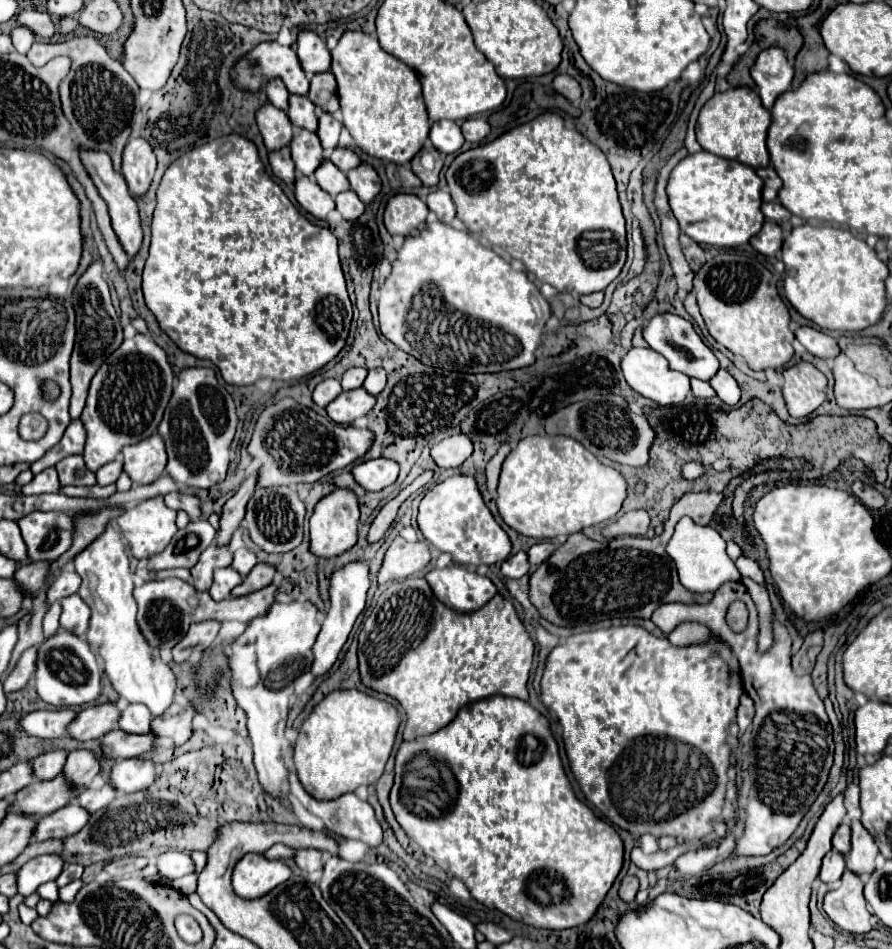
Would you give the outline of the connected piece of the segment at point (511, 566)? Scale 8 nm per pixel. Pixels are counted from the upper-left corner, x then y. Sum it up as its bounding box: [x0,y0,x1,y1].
[502,550,530,578]

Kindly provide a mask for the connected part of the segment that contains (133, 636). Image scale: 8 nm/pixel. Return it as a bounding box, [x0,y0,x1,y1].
[74,522,176,718]

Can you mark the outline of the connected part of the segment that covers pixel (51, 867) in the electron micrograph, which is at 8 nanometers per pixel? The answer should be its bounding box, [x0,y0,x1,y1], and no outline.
[18,854,64,896]

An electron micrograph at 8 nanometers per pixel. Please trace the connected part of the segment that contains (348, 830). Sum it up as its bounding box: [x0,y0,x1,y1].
[288,770,382,846]

